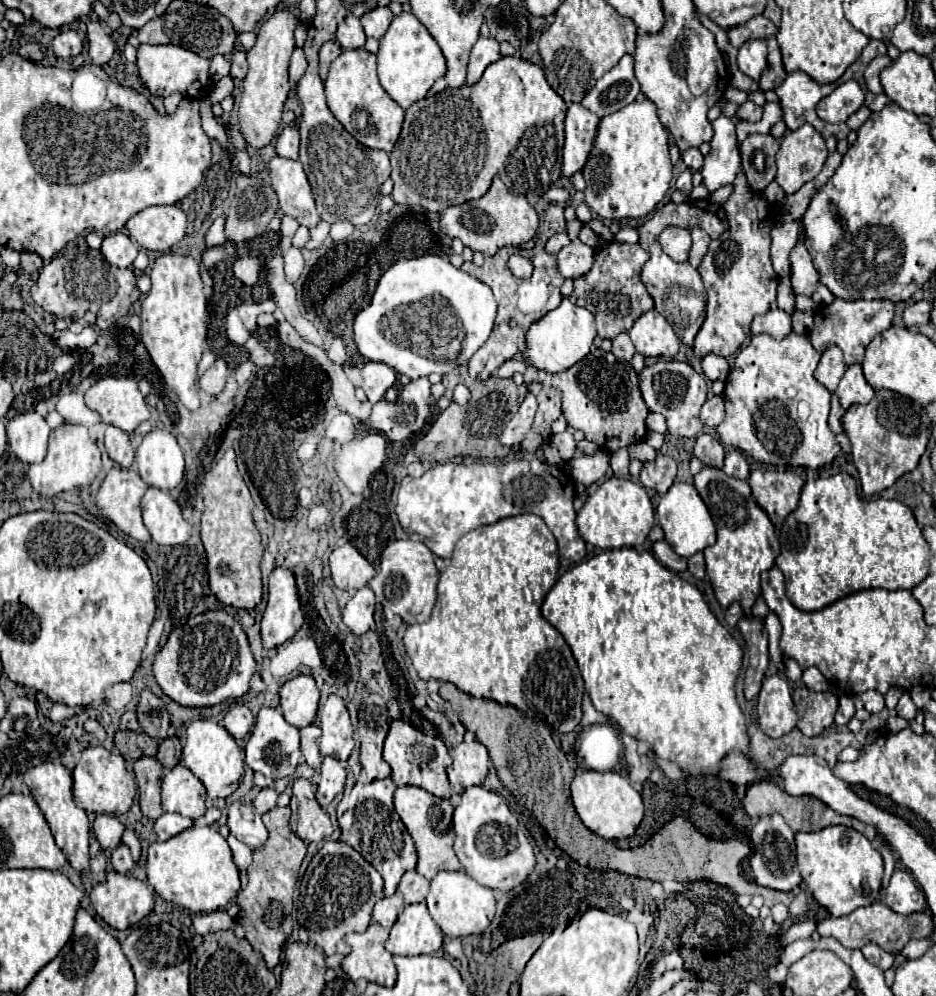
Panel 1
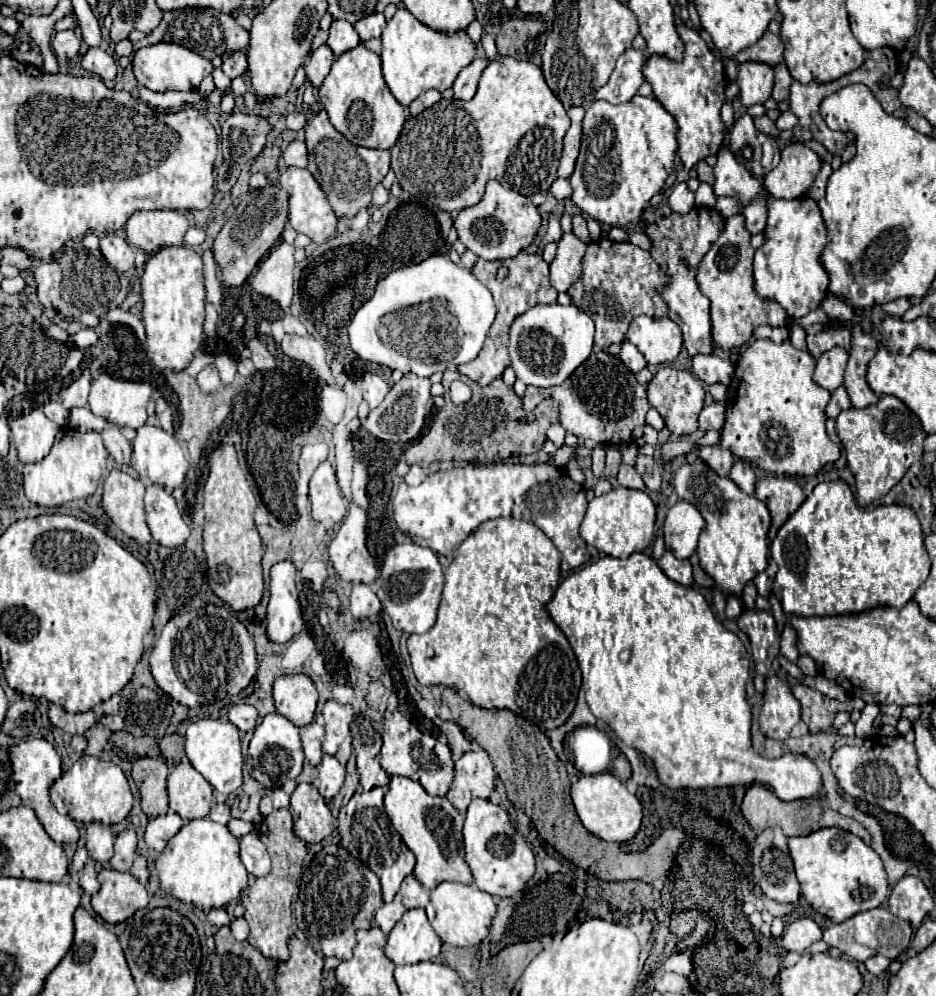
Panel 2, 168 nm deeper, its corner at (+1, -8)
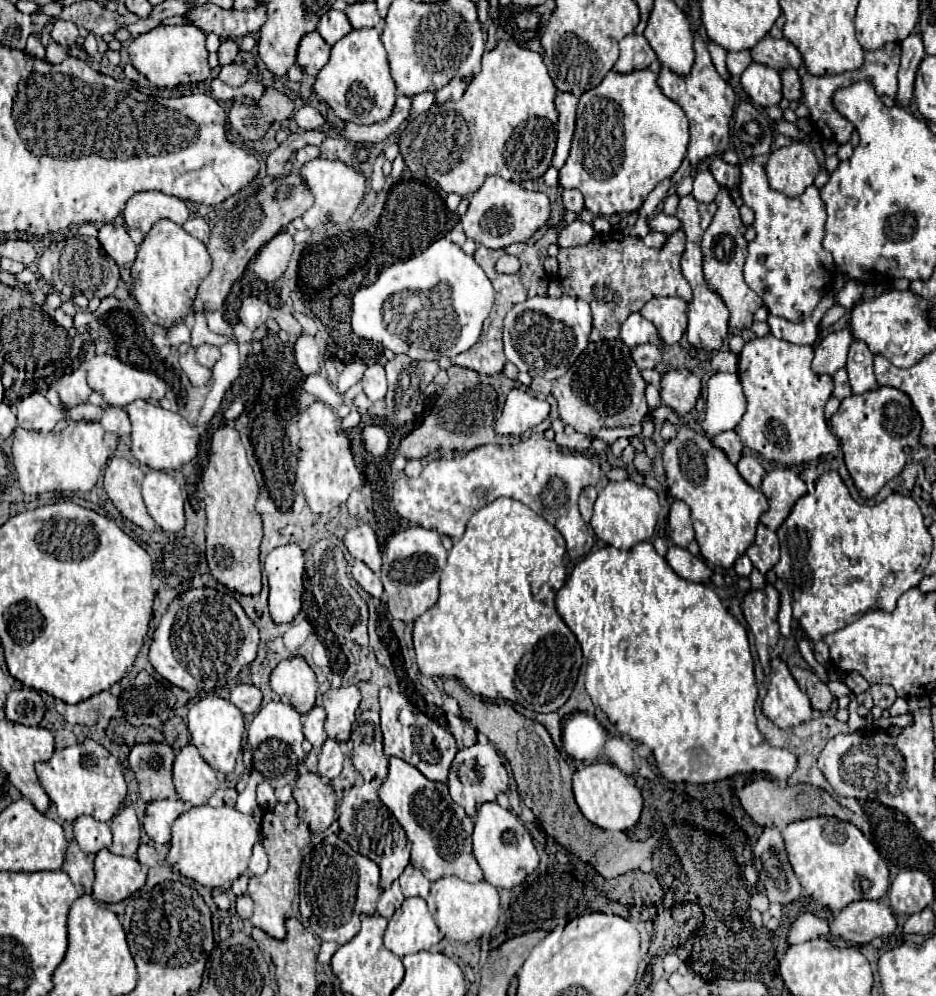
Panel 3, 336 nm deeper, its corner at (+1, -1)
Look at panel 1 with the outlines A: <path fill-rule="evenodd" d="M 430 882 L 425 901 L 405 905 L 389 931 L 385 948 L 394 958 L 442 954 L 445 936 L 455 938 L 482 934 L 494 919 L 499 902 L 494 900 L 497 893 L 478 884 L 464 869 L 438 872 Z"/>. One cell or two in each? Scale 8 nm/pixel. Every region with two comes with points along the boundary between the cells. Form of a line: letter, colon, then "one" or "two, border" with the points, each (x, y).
A: two, border (425, 901), (429, 915), (445, 935)

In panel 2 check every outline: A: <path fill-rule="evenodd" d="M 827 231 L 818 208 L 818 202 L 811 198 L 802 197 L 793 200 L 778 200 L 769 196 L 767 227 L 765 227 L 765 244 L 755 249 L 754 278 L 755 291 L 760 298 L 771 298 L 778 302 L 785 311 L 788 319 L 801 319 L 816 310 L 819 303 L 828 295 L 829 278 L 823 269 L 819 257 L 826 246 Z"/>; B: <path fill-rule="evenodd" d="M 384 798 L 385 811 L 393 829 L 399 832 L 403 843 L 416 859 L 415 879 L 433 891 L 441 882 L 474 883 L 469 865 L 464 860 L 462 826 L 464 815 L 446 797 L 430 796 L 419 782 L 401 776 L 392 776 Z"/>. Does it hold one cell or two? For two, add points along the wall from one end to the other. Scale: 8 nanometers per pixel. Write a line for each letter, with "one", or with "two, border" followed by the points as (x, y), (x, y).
A: one
B: one

